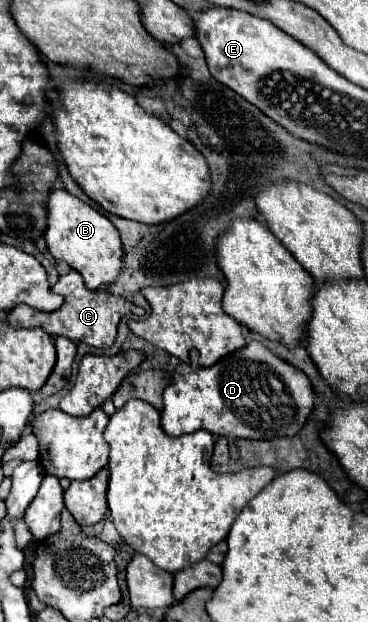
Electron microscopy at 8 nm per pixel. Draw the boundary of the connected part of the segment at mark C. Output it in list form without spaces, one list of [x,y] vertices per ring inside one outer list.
[[[71,270],[59,278],[59,282],[52,287],[54,293],[65,296],[65,304],[49,314],[49,334],[51,336],[65,336],[73,342],[85,342],[95,348],[109,348],[117,336],[119,320],[131,310],[131,302],[123,300],[121,296],[103,292],[103,290],[87,290],[79,272]]]

